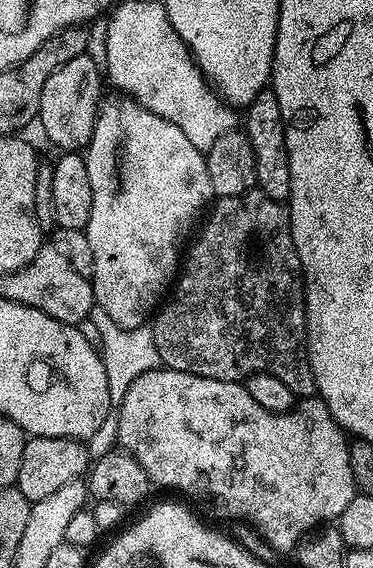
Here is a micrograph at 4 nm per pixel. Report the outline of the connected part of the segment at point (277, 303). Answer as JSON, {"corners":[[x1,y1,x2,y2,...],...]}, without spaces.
{"corners":[[258,189,222,197,218,202,210,208,211,216,209,211,199,240,190,244,191,252,186,252,182,260,173,290,150,324,160,364,230,383,245,381,251,375,269,374,277,377,277,381,285,381,297,397,314,396,315,379,307,363,305,346,305,284,291,236,291,212,280,200,271,199]]}

